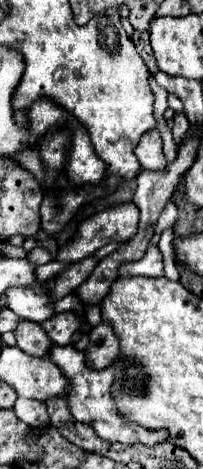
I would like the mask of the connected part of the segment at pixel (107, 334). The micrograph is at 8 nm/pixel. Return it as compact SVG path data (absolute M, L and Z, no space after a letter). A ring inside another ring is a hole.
M97 324L93 330L91 330L91 344L89 348L85 350L91 358L91 362L97 366L97 360L99 360L99 366L97 368L107 368L111 366L119 356L121 356L121 346L119 346L119 336L113 332L113 326L111 324Z

